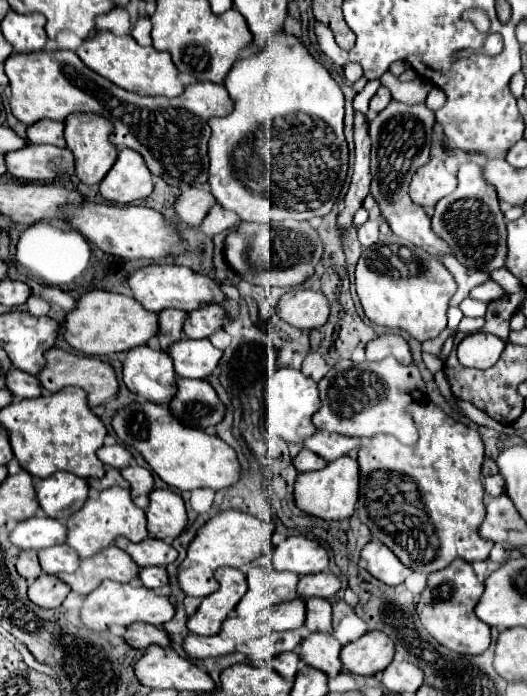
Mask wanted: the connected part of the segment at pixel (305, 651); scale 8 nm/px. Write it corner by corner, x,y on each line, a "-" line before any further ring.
312,633
300,643
296,651
310,667
324,671
328,677
336,677
342,671
340,649
340,641
330,633

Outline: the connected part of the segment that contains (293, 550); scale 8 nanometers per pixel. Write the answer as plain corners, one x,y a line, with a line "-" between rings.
292,535
274,547
270,557
270,567
278,571
294,571
298,575
320,573
328,569
328,553
318,541
306,535

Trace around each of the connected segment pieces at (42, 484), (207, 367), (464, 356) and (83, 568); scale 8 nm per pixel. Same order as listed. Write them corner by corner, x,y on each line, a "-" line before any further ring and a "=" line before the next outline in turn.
56,471
46,479
36,479
34,485
40,507
48,517
54,519
64,519
66,509
70,509
78,501
86,501
88,497
86,479
68,471
=
182,339
168,349
174,359
174,369
180,377
206,379
218,365
222,351
216,349
208,339
=
482,331
469,334
457,347
457,358
464,367
488,369
500,358
504,341
=
112,545
100,555
88,557
80,561
80,567
74,573
58,575
64,583
72,587
72,591
80,595
92,593
104,579
112,579
118,583
130,583
138,577
140,567
132,561
128,553
124,553
120,547

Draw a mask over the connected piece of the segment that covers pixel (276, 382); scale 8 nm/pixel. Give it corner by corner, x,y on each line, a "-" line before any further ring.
278,369
274,375
266,381
264,391
266,401
266,427
286,443
302,445
304,439
312,437
316,433
316,427
312,425
312,415
320,409
320,397
318,397
318,385
306,377
302,371
296,369

